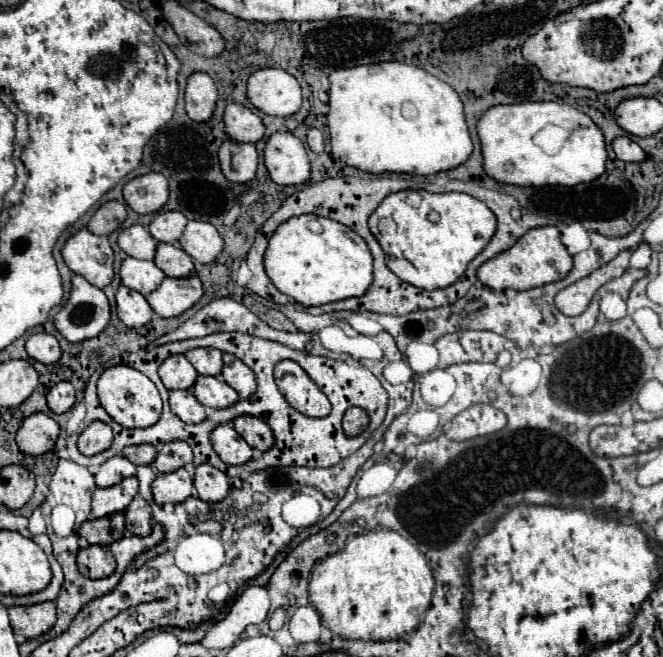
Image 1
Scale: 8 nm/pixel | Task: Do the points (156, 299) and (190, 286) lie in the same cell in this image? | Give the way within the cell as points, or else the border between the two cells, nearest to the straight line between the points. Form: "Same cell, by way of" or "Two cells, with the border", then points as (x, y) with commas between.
Same cell, by way of (171, 289)

